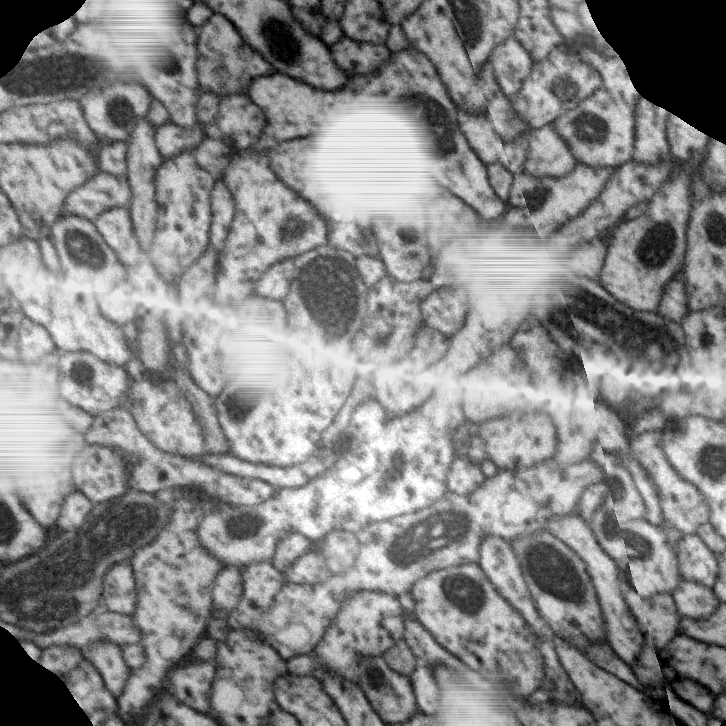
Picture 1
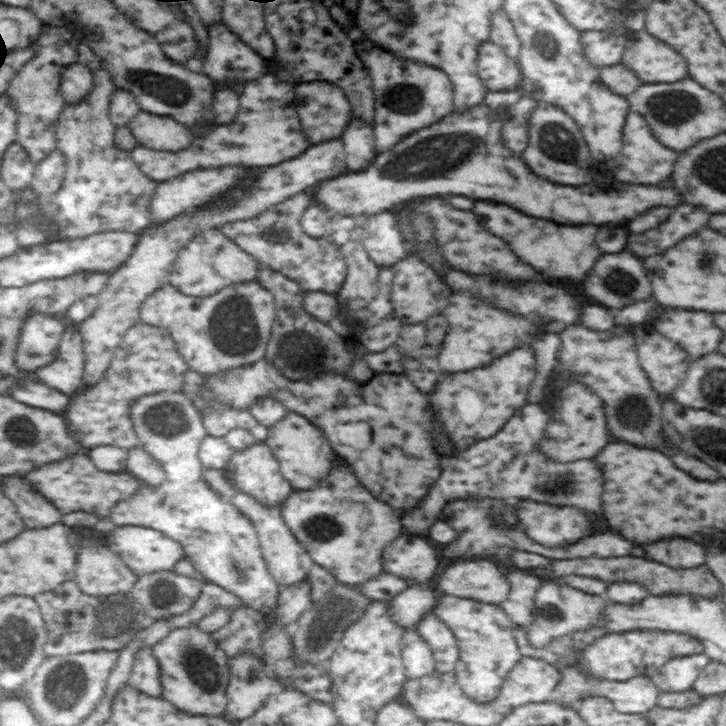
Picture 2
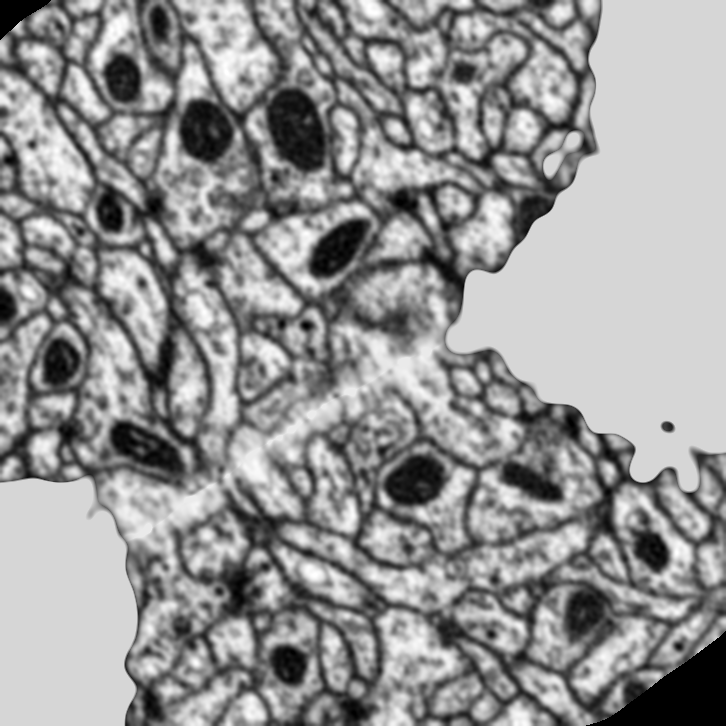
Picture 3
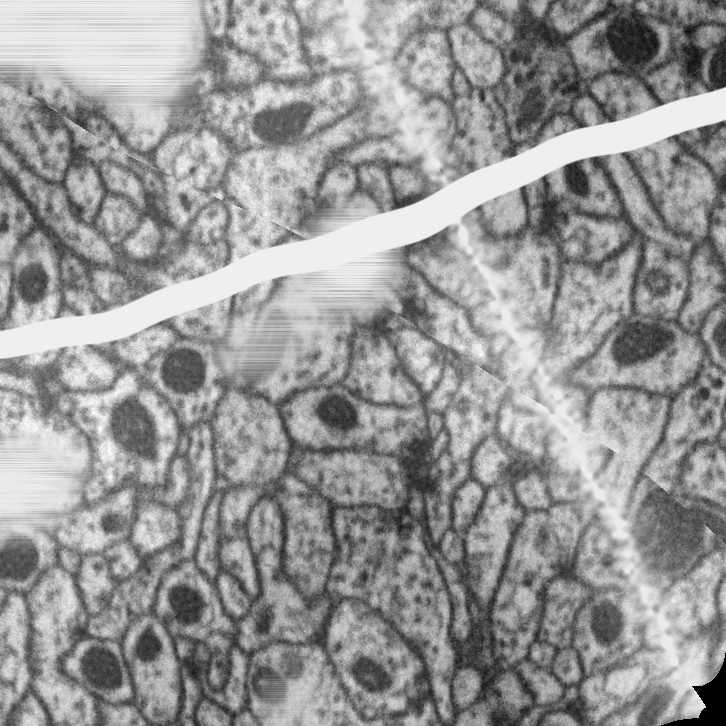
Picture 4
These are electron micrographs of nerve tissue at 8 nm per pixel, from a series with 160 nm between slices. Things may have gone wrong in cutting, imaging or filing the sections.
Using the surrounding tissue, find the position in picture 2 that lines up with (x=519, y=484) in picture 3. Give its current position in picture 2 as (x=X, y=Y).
(x=165, y=387)

